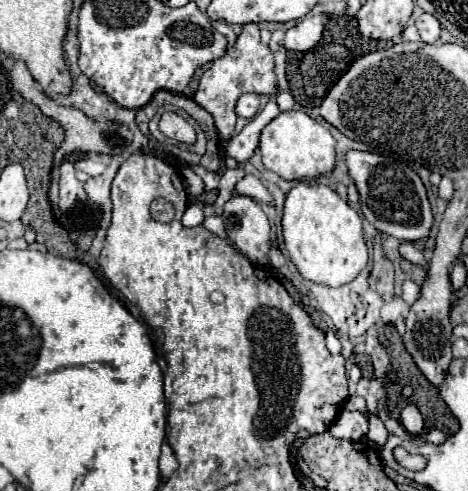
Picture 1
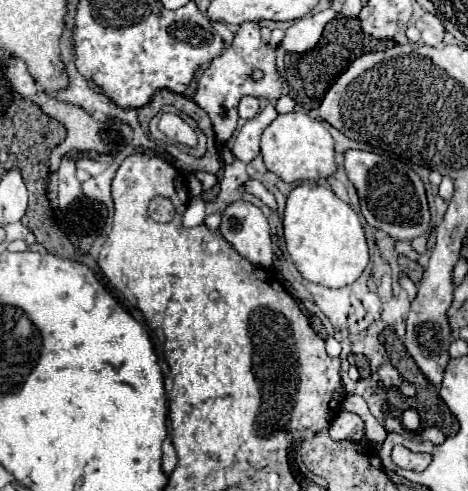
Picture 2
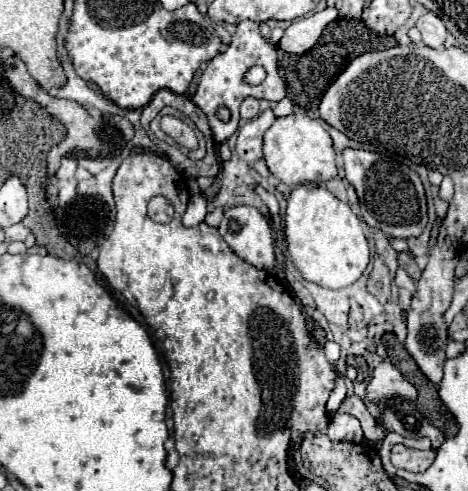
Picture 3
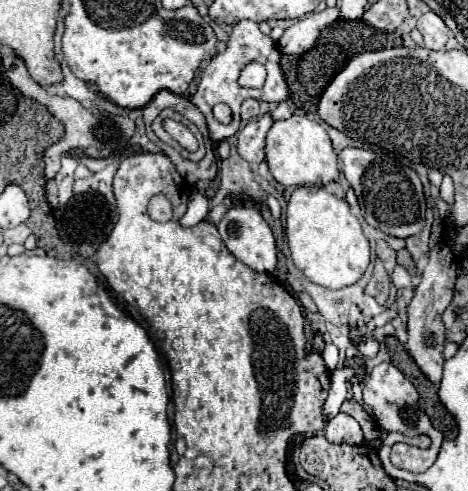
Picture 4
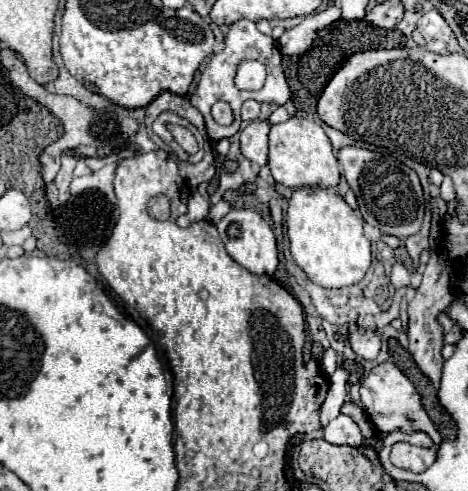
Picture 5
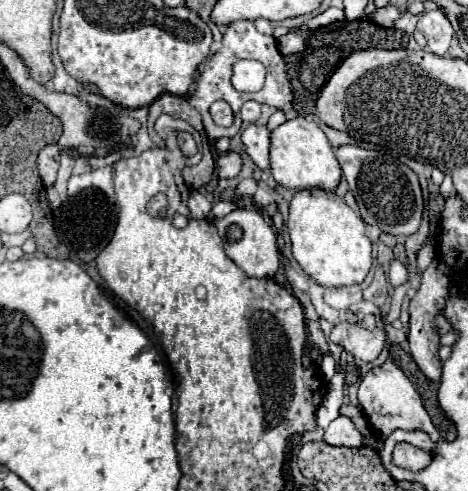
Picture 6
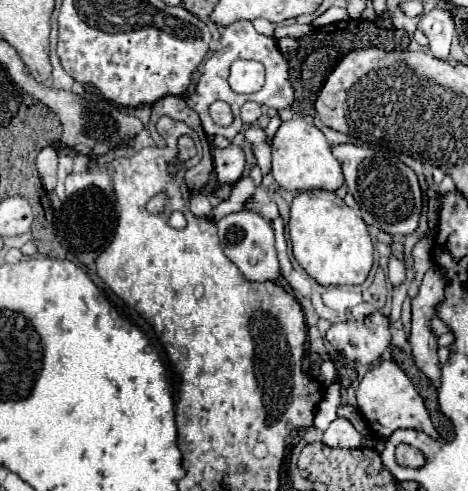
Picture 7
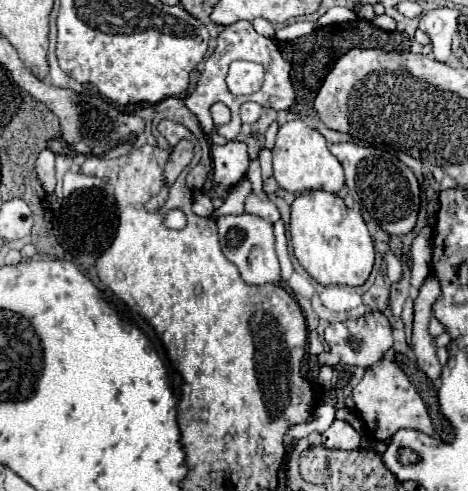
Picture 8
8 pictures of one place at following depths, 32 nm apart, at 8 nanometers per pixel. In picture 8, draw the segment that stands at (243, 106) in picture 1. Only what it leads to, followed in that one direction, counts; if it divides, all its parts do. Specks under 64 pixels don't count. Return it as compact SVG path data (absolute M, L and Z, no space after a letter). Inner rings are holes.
M244 102L240 106L240 116L244 124L254 124L260 118L260 114L262 114L262 106L256 102Z

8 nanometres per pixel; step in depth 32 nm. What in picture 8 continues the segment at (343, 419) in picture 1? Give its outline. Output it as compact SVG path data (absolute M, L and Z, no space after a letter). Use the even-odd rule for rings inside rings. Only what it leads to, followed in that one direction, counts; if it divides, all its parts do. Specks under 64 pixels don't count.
M334 420L322 434L322 446L330 450L356 450L360 446L360 434L346 422Z

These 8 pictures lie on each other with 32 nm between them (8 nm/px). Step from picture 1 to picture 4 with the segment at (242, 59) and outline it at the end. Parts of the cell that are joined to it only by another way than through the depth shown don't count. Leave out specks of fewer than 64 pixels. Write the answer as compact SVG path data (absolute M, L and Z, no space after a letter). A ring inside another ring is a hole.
M240 20L240 22L234 24L234 28L230 32L230 38L226 42L226 50L220 52L220 54L214 54L210 58L210 62L206 64L206 68L202 70L198 90L192 96L192 104L204 114L208 130L210 130L210 138L214 142L220 142L220 140L228 140L230 136L234 136L238 132L238 128L240 128L240 106L242 106L242 102L246 98L256 98L260 102L264 100L264 102L280 104L280 102L288 100L288 96L290 96L290 92L288 92L288 84L286 84L282 68L280 68L280 52L276 48L276 42L270 36L264 36L258 30L256 22L252 22L252 20ZM254 60L260 62L260 64L264 64L266 70L268 70L268 76L266 76L266 82L264 82L262 90L248 90L248 88L238 86L238 72L242 70L242 66L246 62L254 62ZM218 102L226 102L232 108L234 118L232 118L232 122L228 126L216 122L214 116L212 116L212 106L218 104Z

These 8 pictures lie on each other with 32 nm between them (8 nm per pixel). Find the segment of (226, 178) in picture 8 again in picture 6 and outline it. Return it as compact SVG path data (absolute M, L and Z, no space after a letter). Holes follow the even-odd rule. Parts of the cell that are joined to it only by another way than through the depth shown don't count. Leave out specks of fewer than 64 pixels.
M236 150L216 152L216 170L218 178L236 178L242 170L242 156Z

